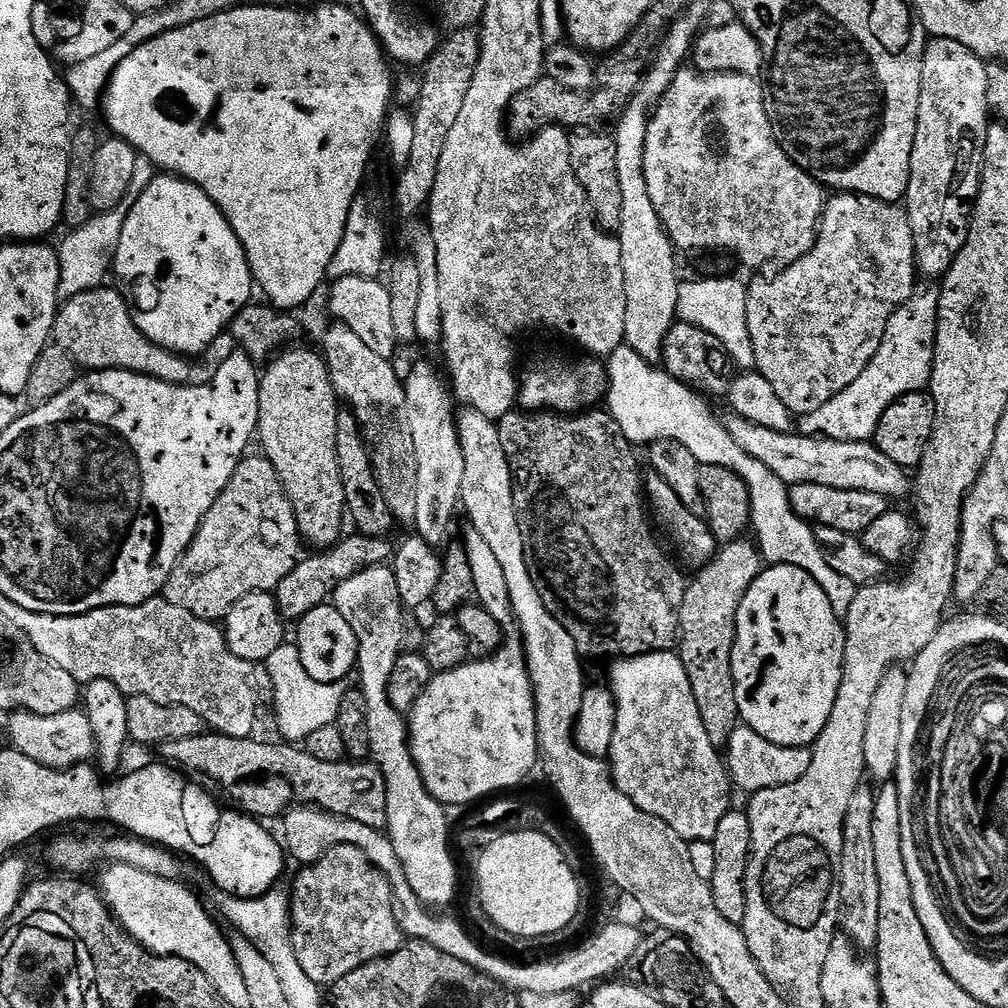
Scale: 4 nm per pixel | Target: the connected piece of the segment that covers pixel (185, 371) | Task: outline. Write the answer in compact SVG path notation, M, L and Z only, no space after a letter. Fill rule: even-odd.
M115 287L89 288L77 296L67 297L59 305L56 325L52 328L55 347L66 350L72 360L84 370L105 372L113 368L149 376L170 384L202 384L206 380L204 368L195 359L178 352L167 352L150 342L138 326L134 326L128 304Z

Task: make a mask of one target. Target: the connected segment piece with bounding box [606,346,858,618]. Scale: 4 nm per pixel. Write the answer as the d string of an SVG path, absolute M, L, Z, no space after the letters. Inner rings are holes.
M621 346L606 360L606 410L618 422L620 433L634 446L651 446L659 440L681 443L694 454L699 465L723 466L737 473L748 488L751 504L751 529L761 557L769 565L798 566L810 574L826 592L836 616L843 618L854 602L857 585L830 568L817 544L815 529L796 515L789 501L786 485L762 462L751 458L724 429L721 417L708 409L709 401L687 384L676 380L669 372L653 366L633 348ZM608 400L608 404L607 404Z

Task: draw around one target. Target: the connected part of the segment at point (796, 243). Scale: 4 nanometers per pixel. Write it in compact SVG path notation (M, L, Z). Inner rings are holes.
M685 66L681 68L673 79L672 85L664 91L663 96L660 98L660 103L655 105L654 111L651 113L648 129L646 130L646 142L644 146L644 178L646 180L646 186L648 187L648 194L650 196L650 202L654 204L654 210L660 224L664 228L665 235L672 241L673 249L677 253L680 252L733 252L736 255L736 260L740 264L745 264L748 268L760 268L763 264L768 264L771 260L780 259L780 262L791 262L802 258L812 248L812 241L814 239L814 233L817 231L820 223L820 216L824 213L824 206L826 203L826 192L817 180L810 174L806 174L799 166L795 164L791 158L784 153L782 146L772 136L772 127L768 121L768 111L764 105L764 97L766 95L765 89L762 87L761 81L755 76L743 76L742 74L734 74L733 72L697 72L695 67Z

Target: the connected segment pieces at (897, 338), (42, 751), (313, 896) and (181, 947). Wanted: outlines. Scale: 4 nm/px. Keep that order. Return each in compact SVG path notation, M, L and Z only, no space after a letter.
M917 287L911 298L898 306L890 318L882 346L878 346L878 354L870 358L870 366L866 366L866 370L862 370L862 374L858 374L858 378L854 378L854 382L842 390L842 394L834 394L826 406L818 406L814 414L799 417L799 435L842 442L871 441L882 414L886 414L895 400L911 392L925 391L932 378L939 301L940 293L935 287Z
M79 707L71 708L69 712L62 714L34 714L33 712L13 711L8 720L8 740L7 743L16 751L26 754L26 758L34 758L47 768L73 768L75 764L82 764L93 759L96 750L96 739L94 732L90 730L90 718Z
M349 844L334 846L322 854L315 864L301 867L299 871L290 887L292 945L294 954L298 954L298 966L302 966L310 982L331 986L346 978L350 970L358 970L358 966L366 962L389 956L404 947L406 937L400 931L398 909L392 898L388 877L373 866L361 848Z
M108 864L105 872L100 876L98 891L104 897L108 911L116 917L121 928L128 933L132 939L143 944L150 952L157 956L184 956L192 954L188 952L220 952L225 951L226 940L220 933L218 925L212 921L212 916L192 897L191 892L176 884L175 879L166 880L161 876L146 874L146 870L138 870L129 864Z

